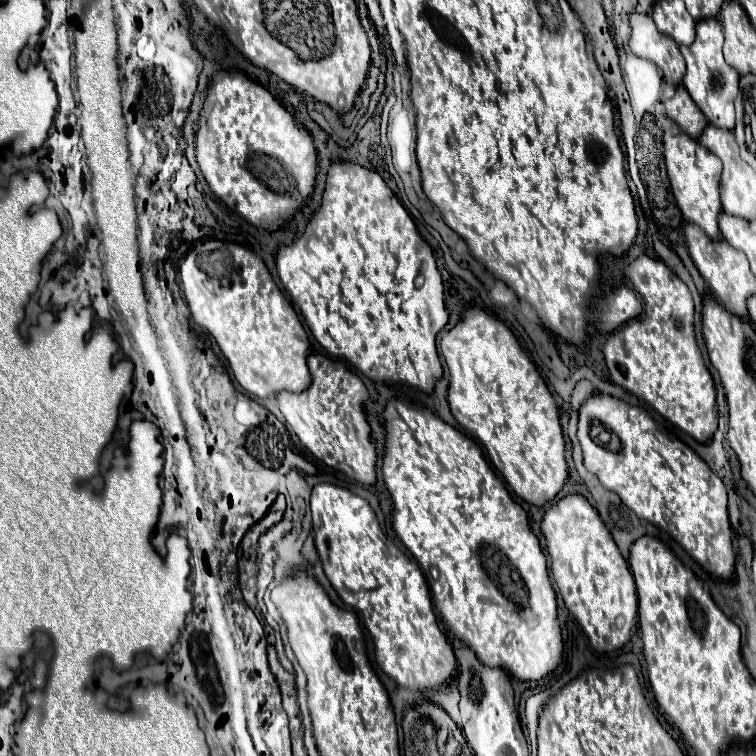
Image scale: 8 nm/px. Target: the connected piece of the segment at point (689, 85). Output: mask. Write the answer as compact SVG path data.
M715 18L697 22L697 38L689 46L689 50L693 54L693 62L689 62L689 68L687 68L685 78L683 78L683 86L687 88L689 96L699 106L699 110L705 114L709 124L723 128L723 130L733 130L733 126L735 126L733 100L739 92L739 74L723 60L721 24Z

